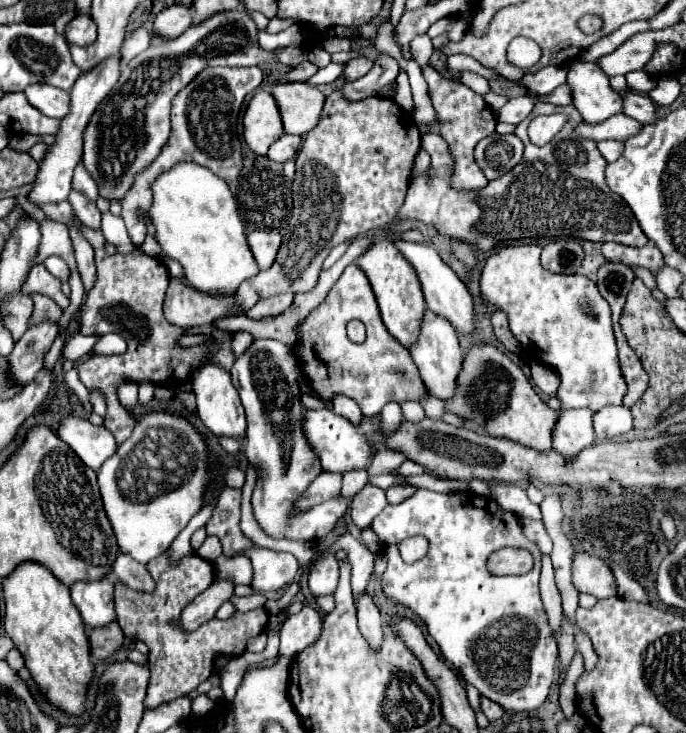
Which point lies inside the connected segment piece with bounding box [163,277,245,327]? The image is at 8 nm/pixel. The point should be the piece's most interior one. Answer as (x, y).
(186, 307)

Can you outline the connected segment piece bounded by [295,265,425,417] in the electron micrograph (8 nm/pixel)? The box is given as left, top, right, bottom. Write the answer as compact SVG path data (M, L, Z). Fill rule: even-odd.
M357 265L345 267L327 299L301 323L295 355L305 363L305 375L313 379L313 389L321 399L329 401L333 395L343 393L359 403L365 417L377 415L389 401L419 401L419 397L425 393L425 385L409 351L397 343L397 339L393 339L383 325L371 285ZM351 319L359 319L367 327L367 339L361 345L351 343L347 337L345 327Z

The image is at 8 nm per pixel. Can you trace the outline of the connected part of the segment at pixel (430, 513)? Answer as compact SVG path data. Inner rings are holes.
M417 489L413 497L405 499L403 503L399 505L387 505L371 523L371 529L379 535L379 539L387 545L385 547L385 553L387 553L387 569L383 573L383 591L389 599L393 599L395 603L401 603L405 607L409 607L413 613L417 613L425 625L427 625L427 631L429 635L437 641L443 657L453 663L453 667L459 671L459 675L463 675L463 679L467 683L471 683L473 687L477 687L477 691L481 695L485 695L487 699L499 703L503 709L507 711L533 711L537 709L545 699L547 699L547 693L549 693L549 687L553 683L553 667L555 667L555 659L557 659L557 645L555 645L555 639L551 635L551 629L549 629L549 623L547 623L547 613L543 609L543 603L541 603L541 597L539 597L539 573L541 573L541 551L539 551L535 543L531 543L529 539L525 539L523 531L521 531L521 523L515 523L519 521L511 511L505 511L497 505L497 501L489 499L489 497L481 497L481 495L475 495L471 491L457 491L457 493L435 493L435 491L429 491L429 489ZM411 535L423 535L427 537L429 541L429 553L413 563L413 565L407 565L401 555L399 555L399 549L397 549L397 543L403 541L405 537L411 537ZM501 547L519 547L519 549L527 549L531 555L533 555L533 569L525 575L517 575L517 577L497 577L497 575L491 575L485 567L485 561L489 557L489 549L501 549Z

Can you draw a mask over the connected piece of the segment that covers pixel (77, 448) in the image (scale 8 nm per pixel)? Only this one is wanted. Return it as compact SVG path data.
M73 413L63 415L57 435L95 471L117 451L113 435L103 425L97 427Z

